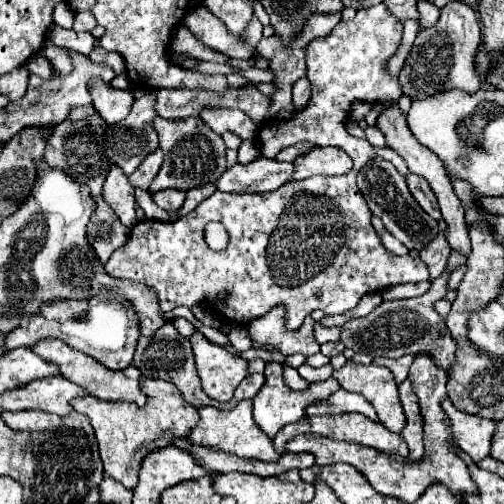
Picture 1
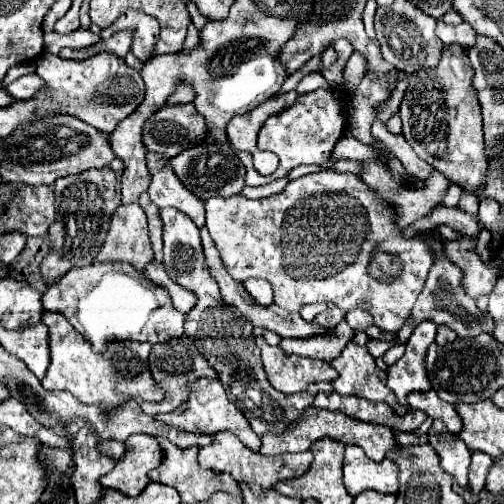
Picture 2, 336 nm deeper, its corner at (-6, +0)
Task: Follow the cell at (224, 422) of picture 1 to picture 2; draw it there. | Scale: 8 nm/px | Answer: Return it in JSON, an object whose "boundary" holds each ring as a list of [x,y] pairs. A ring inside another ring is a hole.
{"boundary":[[[196,379],[190,387],[190,397],[186,403],[182,403],[176,411],[168,415],[156,415],[156,421],[178,427],[182,431],[192,431],[192,433],[206,433],[212,435],[216,431],[232,431],[248,449],[258,451],[260,449],[260,437],[252,431],[250,423],[244,419],[242,411],[234,407],[232,401],[228,401],[224,387],[220,385],[218,379]]]}

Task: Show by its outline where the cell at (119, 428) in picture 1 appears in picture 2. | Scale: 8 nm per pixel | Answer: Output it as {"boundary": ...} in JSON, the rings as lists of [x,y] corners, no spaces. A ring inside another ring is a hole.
{"boundary":[[[44,311],[42,323],[50,331],[50,365],[42,379],[44,387],[70,391],[76,399],[84,403],[100,403],[104,409],[114,409],[132,397],[142,397],[144,401],[160,401],[164,397],[164,391],[156,387],[148,369],[148,343],[112,341],[102,353],[96,353],[92,345],[68,323],[68,319],[64,319],[64,315]]]}

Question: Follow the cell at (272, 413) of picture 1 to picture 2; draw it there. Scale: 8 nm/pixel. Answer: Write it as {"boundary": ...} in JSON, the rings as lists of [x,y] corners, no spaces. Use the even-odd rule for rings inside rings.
{"boundary":[[[262,337],[256,339],[256,345],[262,349],[264,371],[272,387],[282,393],[296,393],[308,383],[336,379],[336,371],[328,361],[288,355],[280,347],[270,347]]]}

